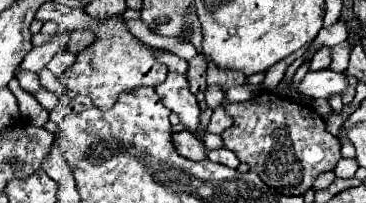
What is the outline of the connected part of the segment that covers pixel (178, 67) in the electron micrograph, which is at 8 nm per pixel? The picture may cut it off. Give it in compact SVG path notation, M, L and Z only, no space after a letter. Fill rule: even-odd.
M163 50L155 52L155 56L159 56L159 60L163 60L163 64L167 64L169 70L179 72L179 74L185 74L187 72L187 62L183 58L179 58L179 56L171 54L171 52L163 52Z

